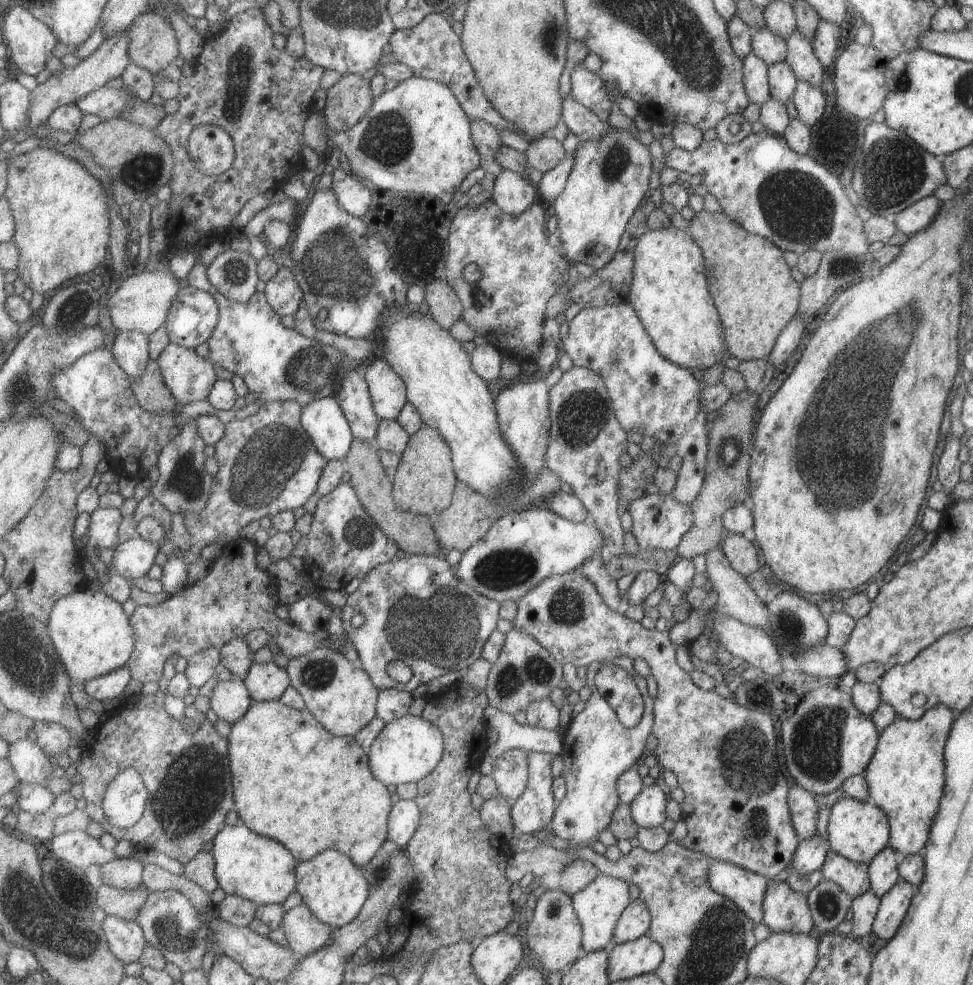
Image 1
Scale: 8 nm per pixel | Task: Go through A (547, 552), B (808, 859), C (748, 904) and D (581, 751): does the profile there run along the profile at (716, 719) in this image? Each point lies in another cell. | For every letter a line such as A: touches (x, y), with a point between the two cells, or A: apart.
A: touches (542, 579)
B: touches (792, 853)
C: touches (739, 866)
D: touches (631, 680)

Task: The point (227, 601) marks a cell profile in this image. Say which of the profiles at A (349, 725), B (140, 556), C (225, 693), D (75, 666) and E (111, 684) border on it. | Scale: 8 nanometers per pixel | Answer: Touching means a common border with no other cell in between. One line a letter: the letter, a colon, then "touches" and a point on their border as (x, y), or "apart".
A: touches (307, 652)
B: apart
C: apart
D: touches (135, 639)
E: touches (130, 671)

